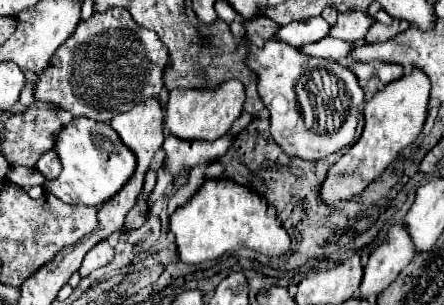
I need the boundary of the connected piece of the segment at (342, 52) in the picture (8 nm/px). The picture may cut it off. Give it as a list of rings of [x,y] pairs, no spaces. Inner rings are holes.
[[[325,37],[325,39],[315,41],[315,43],[299,45],[297,49],[299,49],[299,53],[305,53],[305,55],[309,55],[309,57],[345,59],[345,57],[349,57],[349,51],[353,49],[353,45],[351,45],[351,43],[347,43],[347,41],[341,41],[341,39]]]

